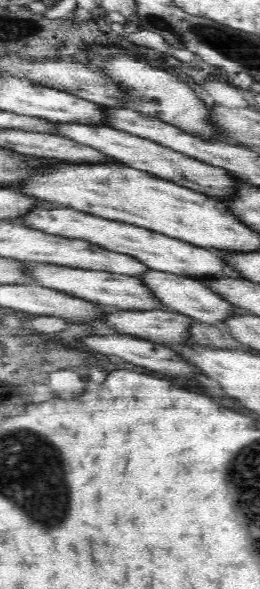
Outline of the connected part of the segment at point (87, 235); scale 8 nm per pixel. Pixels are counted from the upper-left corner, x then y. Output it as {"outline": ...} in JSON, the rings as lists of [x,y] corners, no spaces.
{"outline":[[[39,205],[39,207],[33,207],[27,215],[17,217],[16,223],[50,233],[51,235],[89,241],[109,251],[127,254],[139,259],[149,269],[155,271],[174,273],[186,278],[244,278],[240,277],[237,270],[233,270],[229,265],[226,265],[213,249],[200,248],[186,241],[140,228],[138,225],[127,225],[122,220],[108,220],[71,208],[58,207],[55,209],[54,207],[49,208]]]}

